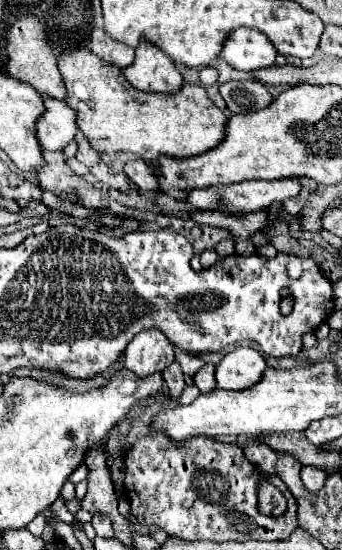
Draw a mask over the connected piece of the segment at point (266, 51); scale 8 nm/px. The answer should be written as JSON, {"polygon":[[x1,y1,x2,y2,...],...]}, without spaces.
{"polygon":[[236,28,224,42,220,58,226,60,236,70,252,72,258,68,268,68,274,64,278,52,274,44,254,28]]}

